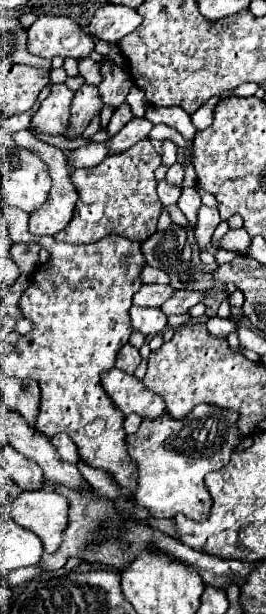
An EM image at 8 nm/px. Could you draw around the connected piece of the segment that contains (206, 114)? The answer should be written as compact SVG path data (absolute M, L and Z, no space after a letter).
M219 94L219 96L211 98L203 108L199 108L199 110L191 116L193 126L195 126L197 130L203 130L203 128L207 128L207 126L213 122L213 108L215 108L215 104L221 100L221 96L225 96L225 94Z

